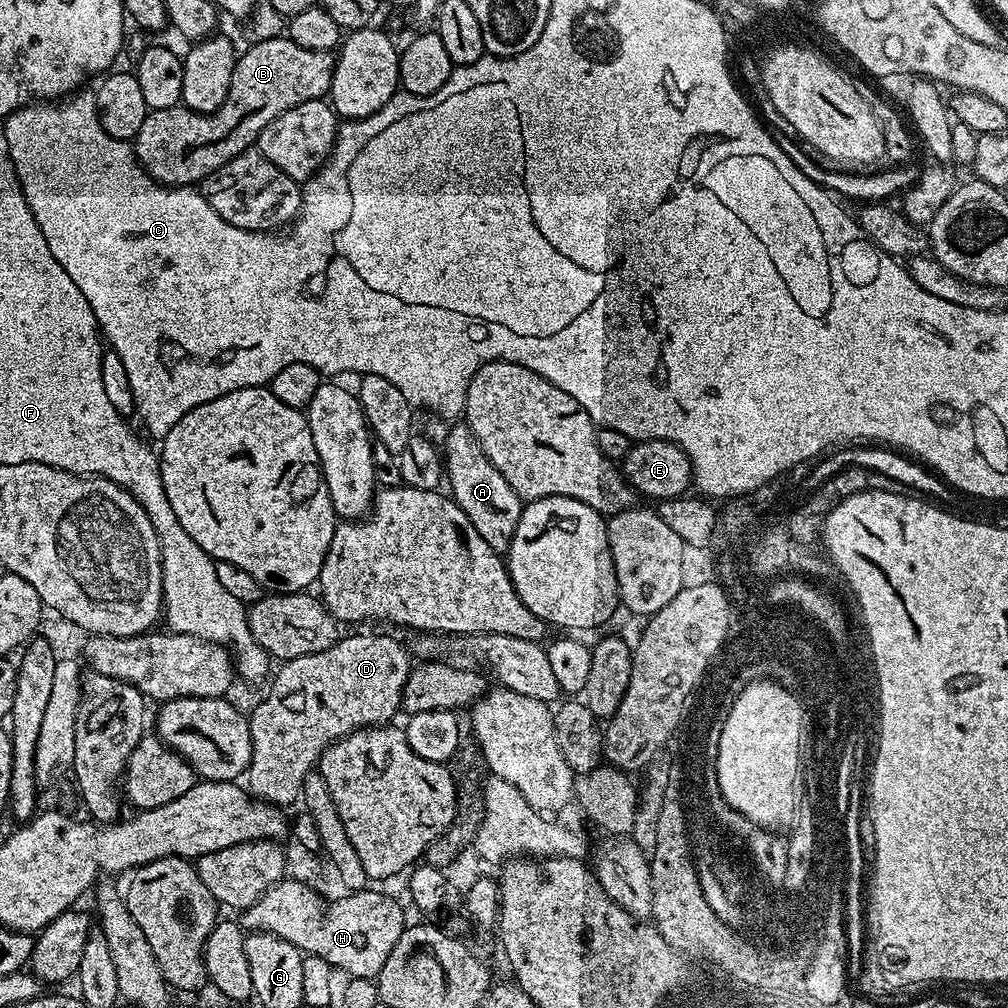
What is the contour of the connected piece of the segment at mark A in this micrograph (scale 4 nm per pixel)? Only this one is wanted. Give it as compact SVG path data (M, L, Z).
M456 422L452 425L442 441L442 463L446 469L446 480L452 483L451 499L468 515L474 530L482 534L486 546L498 553L507 553L512 531L520 517L520 496L512 489L510 482L506 482L506 478L494 470L490 458L484 456L482 446L474 438L467 423Z

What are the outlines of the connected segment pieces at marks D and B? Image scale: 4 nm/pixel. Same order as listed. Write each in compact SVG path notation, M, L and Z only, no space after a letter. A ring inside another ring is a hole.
M341 635L336 643L331 644L326 650L322 650L318 654L306 654L302 658L294 658L293 660L285 660L279 665L280 669L271 677L272 685L268 688L268 693L264 696L264 701L257 706L253 712L250 712L248 725L250 726L250 738L252 739L252 757L248 763L248 771L246 773L246 787L253 797L257 800L267 800L268 803L277 806L285 806L284 804L297 803L298 797L301 795L302 787L306 774L313 771L317 767L320 756L324 749L332 743L333 740L341 740L344 736L348 736L357 728L366 728L369 726L384 726L389 723L388 720L395 712L401 711L400 695L408 681L408 673L412 671L413 661L408 661L408 652L395 640L392 636L344 636Z
M281 34L268 41L249 43L248 49L236 58L234 74L230 78L230 90L226 102L213 112L195 112L183 106L154 108L142 122L134 147L140 165L159 184L169 186L196 186L214 170L226 166L230 158L249 151L256 139L286 110L302 106L314 98L312 84L320 80L320 68L324 68L324 80L334 78L336 52L306 50L298 42Z

